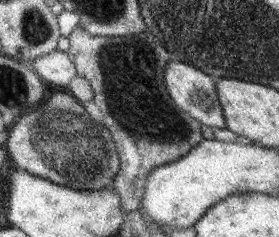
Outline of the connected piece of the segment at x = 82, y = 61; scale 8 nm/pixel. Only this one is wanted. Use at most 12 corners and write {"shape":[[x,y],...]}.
{"shape":[[151,35],[93,37],[66,54],[117,143],[113,189],[140,210],[150,172],[203,139],[173,103]]}

